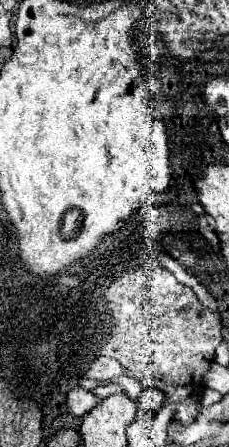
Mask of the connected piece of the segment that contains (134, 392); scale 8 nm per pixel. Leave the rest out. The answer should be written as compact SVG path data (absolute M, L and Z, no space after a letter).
M117 377L110 380L110 383L118 384L119 386L121 386L131 400L135 400L142 392L140 383L134 378Z

